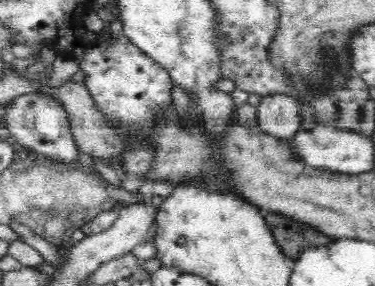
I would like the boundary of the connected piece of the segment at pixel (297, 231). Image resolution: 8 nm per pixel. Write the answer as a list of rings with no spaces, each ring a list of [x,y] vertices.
[[[271,213],[271,215],[265,215],[265,221],[269,225],[269,232],[276,240],[277,246],[283,249],[282,252],[286,258],[291,258],[293,262],[296,261],[297,254],[303,252],[305,248],[323,246],[323,243],[327,245],[337,241],[331,237],[325,237],[313,227],[303,227],[303,223],[295,223],[295,219],[287,219],[283,215]]]

